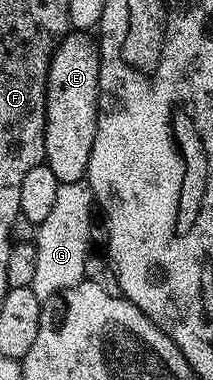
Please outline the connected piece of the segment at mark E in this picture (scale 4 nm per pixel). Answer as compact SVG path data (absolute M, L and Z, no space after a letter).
M70 32L55 48L47 76L45 93L45 160L44 165L55 172L63 182L80 182L88 175L91 148L95 144L97 131L97 97L99 96L99 68L101 48L98 39L89 32Z

